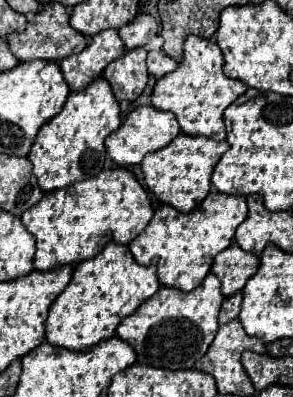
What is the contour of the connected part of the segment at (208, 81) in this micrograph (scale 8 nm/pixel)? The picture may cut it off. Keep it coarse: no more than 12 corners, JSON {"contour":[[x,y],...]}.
{"contour":[[188,36],[152,106],[188,136],[224,140],[248,86],[224,74],[216,40]]}

